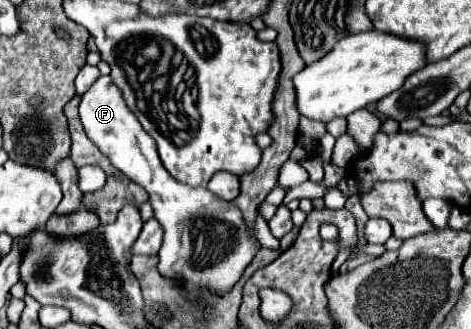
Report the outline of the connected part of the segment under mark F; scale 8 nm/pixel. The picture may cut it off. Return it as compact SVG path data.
M100 77L84 93L82 103L80 103L80 119L84 123L86 135L96 143L96 147L100 147L100 151L104 155L108 155L112 165L118 171L122 171L130 181L144 187L146 193L150 195L150 205L154 209L154 217L164 227L164 243L160 249L160 265L158 265L162 275L166 275L170 279L178 279L178 283L182 283L182 287L186 287L186 297L196 303L200 301L198 289L210 291L210 295L218 295L218 297L226 295L234 287L234 283L240 279L240 275L244 273L244 269L248 267L248 263L252 261L256 251L260 249L260 243L256 241L256 237L248 233L238 207L234 207L234 203L230 203L230 201L222 201L222 199L214 197L206 187L190 187L190 185L178 183L164 169L164 165L160 163L154 139L142 129L138 119L134 117L134 113L126 107L122 93L118 91L118 87L114 85L114 81L110 77Z

